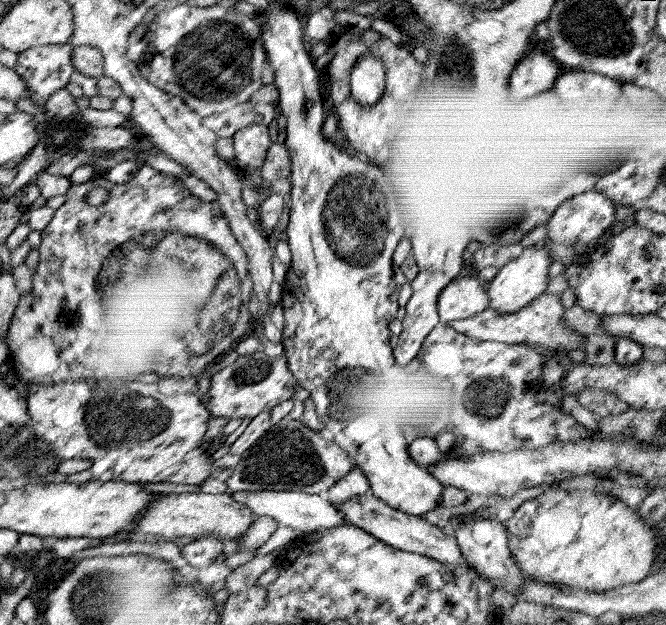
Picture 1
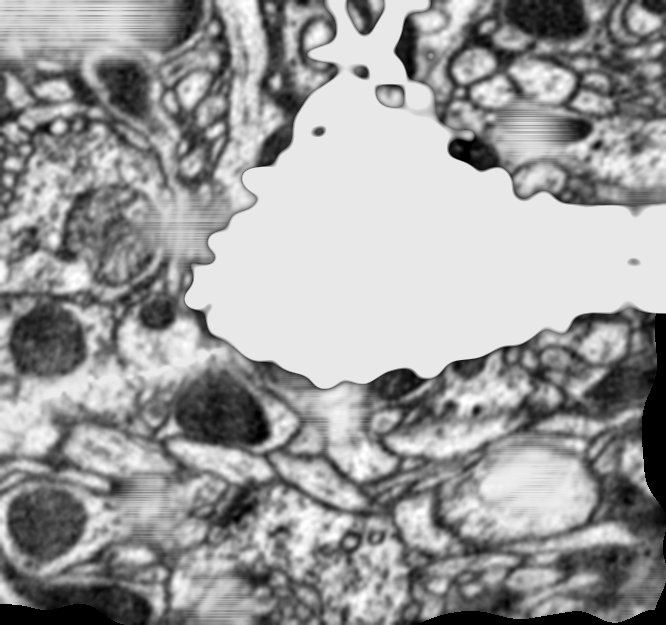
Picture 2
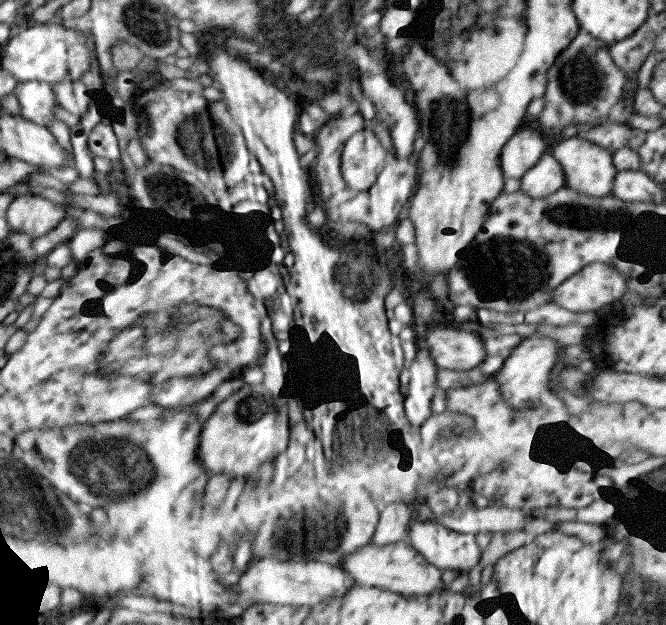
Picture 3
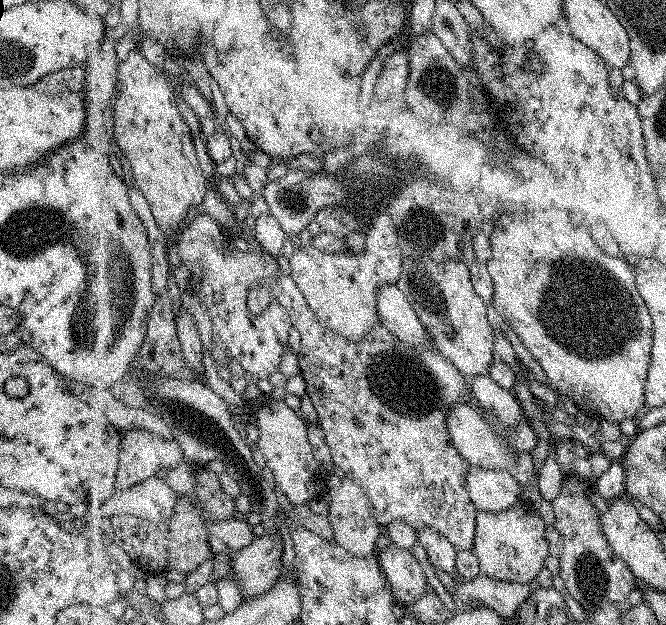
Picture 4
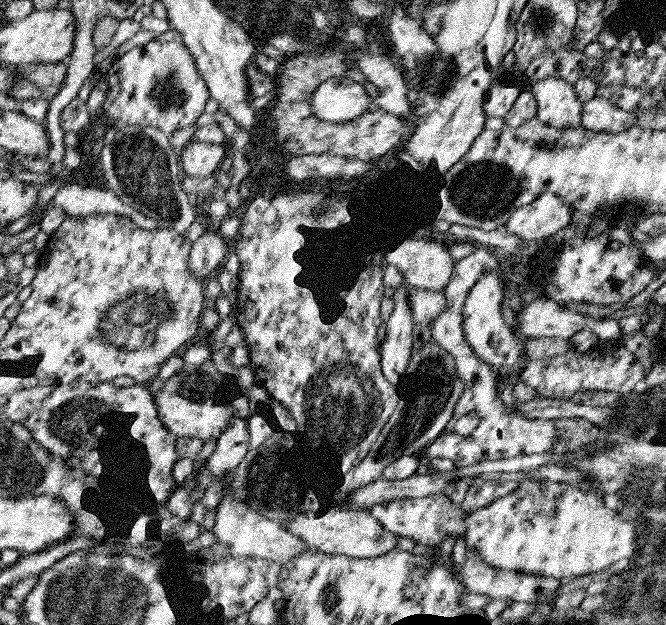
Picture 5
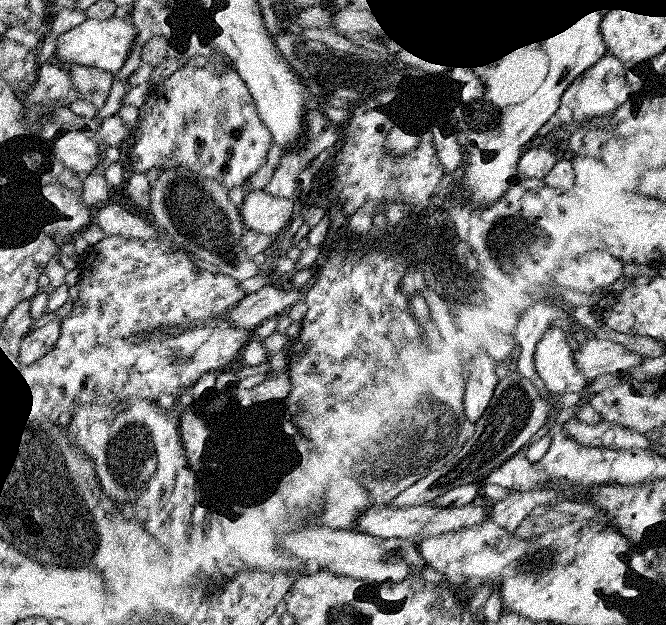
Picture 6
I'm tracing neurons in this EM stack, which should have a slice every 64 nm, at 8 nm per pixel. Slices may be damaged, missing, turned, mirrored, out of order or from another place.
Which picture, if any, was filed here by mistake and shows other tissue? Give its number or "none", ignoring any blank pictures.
4

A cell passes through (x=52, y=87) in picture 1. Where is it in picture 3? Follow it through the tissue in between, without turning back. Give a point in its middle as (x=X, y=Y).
(x=37, y=102)

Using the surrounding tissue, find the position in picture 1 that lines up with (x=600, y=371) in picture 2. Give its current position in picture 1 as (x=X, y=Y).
(x=644, y=416)

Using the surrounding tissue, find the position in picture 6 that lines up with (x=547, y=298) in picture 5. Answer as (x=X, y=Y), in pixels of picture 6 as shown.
(x=615, y=336)

